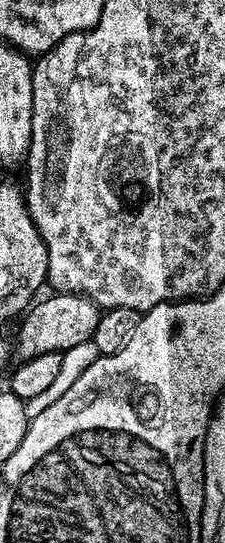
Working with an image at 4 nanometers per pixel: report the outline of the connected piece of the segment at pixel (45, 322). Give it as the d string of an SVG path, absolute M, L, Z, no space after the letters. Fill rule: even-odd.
M59 292L50 294L47 300L41 300L21 317L18 344L16 340L19 361L31 360L40 354L64 353L72 346L80 346L80 342L93 340L100 309L87 296L80 296L76 292Z

